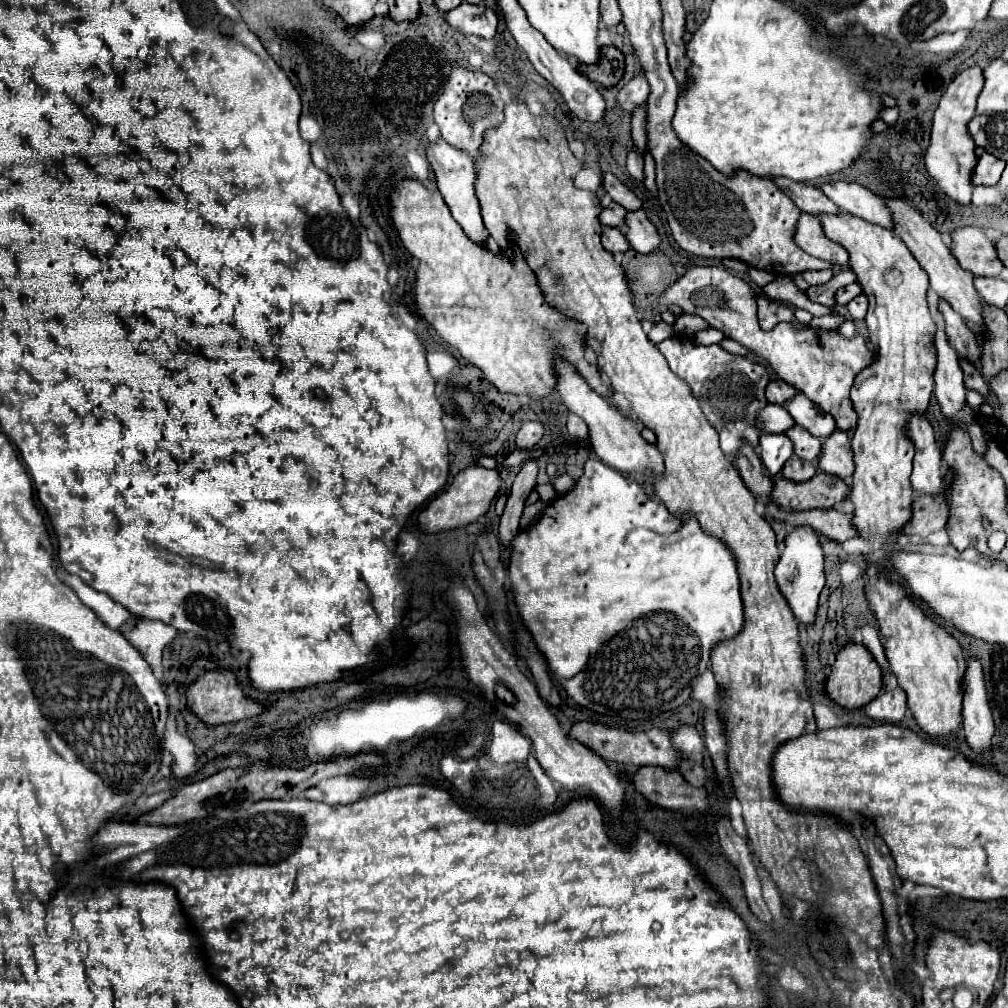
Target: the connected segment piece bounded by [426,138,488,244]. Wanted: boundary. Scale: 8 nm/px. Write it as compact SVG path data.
M438 138L438 142L434 146L430 146L426 150L428 162L432 166L434 172L434 180L436 186L440 190L440 194L444 196L446 206L450 208L452 216L456 218L456 222L464 228L464 232L468 234L468 238L472 238L478 244L486 244L488 240L488 230L484 228L482 216L480 216L480 206L478 206L478 198L474 194L474 180L476 180L476 170L474 170L474 162L472 158L468 158L466 152L460 152L458 148L448 146L446 140Z

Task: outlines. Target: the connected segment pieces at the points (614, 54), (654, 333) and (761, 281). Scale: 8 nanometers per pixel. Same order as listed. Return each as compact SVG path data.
M604 46L600 50L600 60L590 66L580 66L578 72L586 74L592 82L596 82L604 88L612 88L618 84L618 80L624 74L624 56L618 48Z
M661 321L649 332L648 337L653 344L657 345L673 334L672 326Z
M750 268L748 274L750 274L752 282L754 282L758 288L764 288L768 282L772 282L772 280L776 278L776 276L772 276L770 272L762 272L762 270L756 270L756 268Z

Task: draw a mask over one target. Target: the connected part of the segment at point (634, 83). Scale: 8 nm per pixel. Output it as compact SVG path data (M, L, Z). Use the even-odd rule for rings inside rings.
M644 70L636 74L616 96L618 104L634 104L634 106L644 106L650 96L650 86L644 76Z

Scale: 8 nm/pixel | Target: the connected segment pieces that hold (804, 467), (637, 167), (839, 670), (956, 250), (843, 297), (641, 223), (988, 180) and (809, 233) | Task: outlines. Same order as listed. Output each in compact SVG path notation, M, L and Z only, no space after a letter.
M792 456L792 460L788 460L788 464L784 464L784 470L782 470L782 476L796 484L810 480L814 474L816 474L816 466L808 464L806 460L800 460L798 456Z
M632 146L632 150L628 152L628 164L626 164L626 170L632 178L636 180L642 180L644 178L644 160L640 156L640 152L636 150L636 146Z
M848 644L836 654L836 662L832 664L832 672L824 682L826 696L844 710L856 710L872 702L882 690L882 672L872 654L862 644Z
M958 228L952 232L952 254L958 264L976 276L998 276L1004 264L996 256L994 240L982 228Z
M848 284L848 286L844 286L844 288L840 288L838 292L836 292L836 304L848 304L854 296L858 296L860 294L860 286L856 286L856 284Z
M644 210L628 212L626 214L626 226L628 226L628 242L630 246L640 254L650 254L660 248L660 236L656 226L648 220Z
M976 148L978 156L978 166L974 170L974 184L984 184L984 186L994 186L1000 180L1000 174L1004 170L1004 162L990 152L984 152L984 148Z
M802 212L800 220L796 222L794 240L810 256L816 256L820 260L828 260L832 264L848 266L848 252L840 244L834 244L832 240L828 240L824 236L818 216Z

